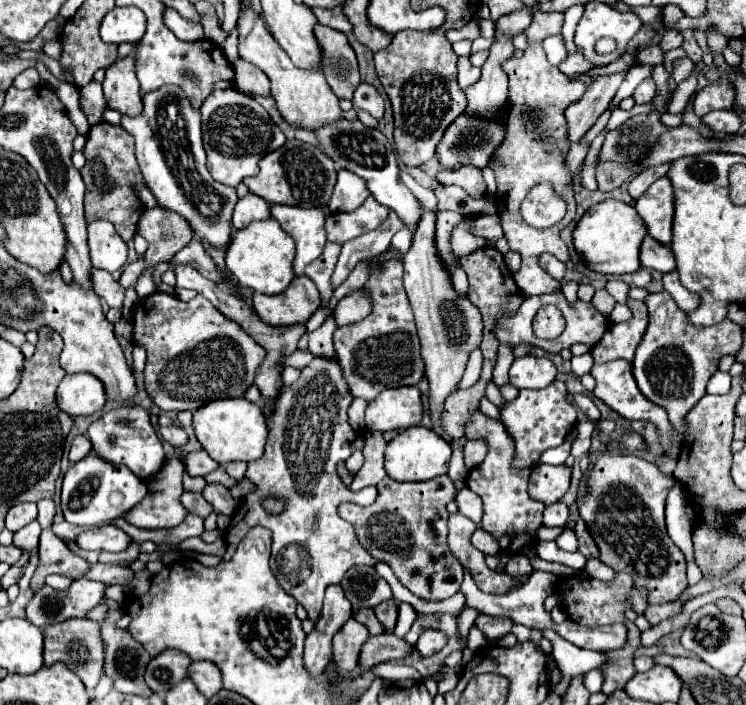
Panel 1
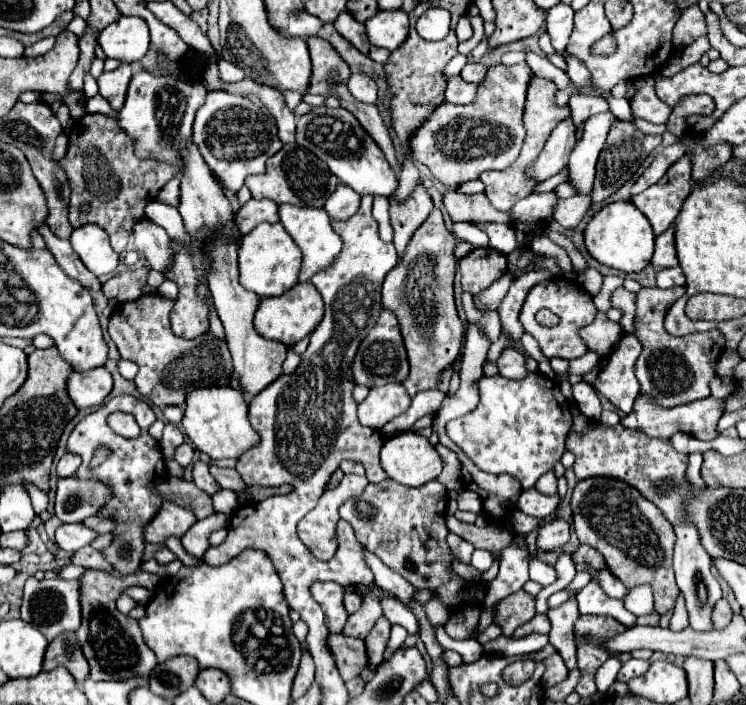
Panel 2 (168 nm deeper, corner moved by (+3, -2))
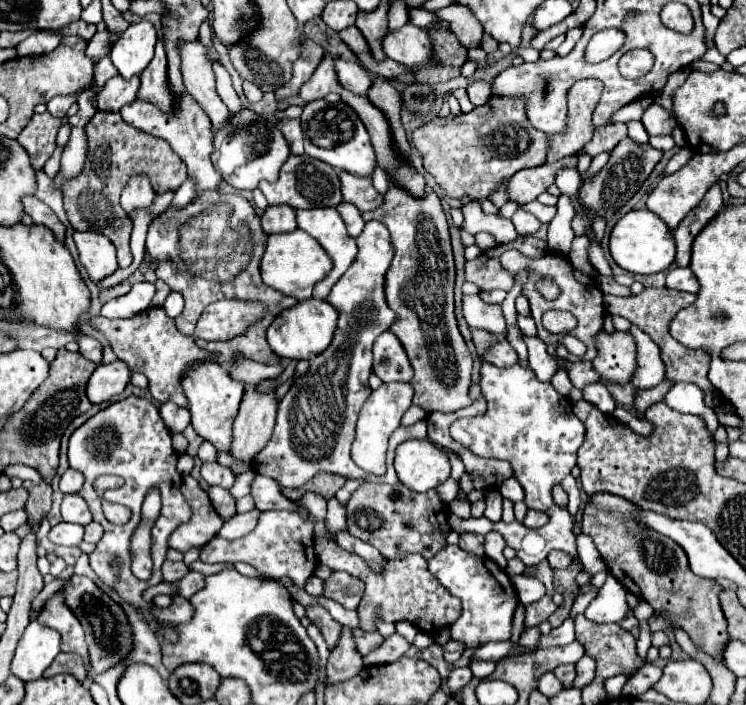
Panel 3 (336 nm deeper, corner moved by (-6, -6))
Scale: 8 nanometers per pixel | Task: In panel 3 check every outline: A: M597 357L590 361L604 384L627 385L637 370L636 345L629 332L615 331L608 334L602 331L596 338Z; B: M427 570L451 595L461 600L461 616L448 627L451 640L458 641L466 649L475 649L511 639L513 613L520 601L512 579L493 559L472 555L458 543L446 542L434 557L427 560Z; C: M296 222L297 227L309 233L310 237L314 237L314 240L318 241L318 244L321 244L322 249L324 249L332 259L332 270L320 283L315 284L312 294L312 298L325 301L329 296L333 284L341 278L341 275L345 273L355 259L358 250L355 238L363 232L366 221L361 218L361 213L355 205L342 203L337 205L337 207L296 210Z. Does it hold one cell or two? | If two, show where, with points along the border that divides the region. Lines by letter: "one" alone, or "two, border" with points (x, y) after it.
A: one
B: one
C: two, border (336, 207), (344, 222), (346, 231), (354, 238)

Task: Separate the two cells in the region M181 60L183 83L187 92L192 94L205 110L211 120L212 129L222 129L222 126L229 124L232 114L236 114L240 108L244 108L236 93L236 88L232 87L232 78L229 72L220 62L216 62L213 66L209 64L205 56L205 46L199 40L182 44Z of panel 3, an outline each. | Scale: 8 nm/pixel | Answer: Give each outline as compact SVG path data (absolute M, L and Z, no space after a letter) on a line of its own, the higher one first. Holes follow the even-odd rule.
M199 40L182 44L181 60L183 83L187 92L205 110L212 129L222 129L222 126L229 124L232 114L217 94L215 73L205 56L205 46Z
M216 62L213 66L213 72L216 78L216 91L223 103L231 114L236 114L240 108L244 108L241 104L240 98L236 93L236 88L232 87L232 78L227 72L227 69Z

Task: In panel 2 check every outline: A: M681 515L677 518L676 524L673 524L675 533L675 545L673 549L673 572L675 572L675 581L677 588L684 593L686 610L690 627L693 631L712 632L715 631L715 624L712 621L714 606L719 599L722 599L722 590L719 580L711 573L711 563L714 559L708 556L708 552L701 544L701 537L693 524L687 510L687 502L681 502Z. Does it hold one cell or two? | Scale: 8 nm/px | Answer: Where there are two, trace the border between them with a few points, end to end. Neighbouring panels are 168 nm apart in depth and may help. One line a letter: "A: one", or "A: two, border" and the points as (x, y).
A: one

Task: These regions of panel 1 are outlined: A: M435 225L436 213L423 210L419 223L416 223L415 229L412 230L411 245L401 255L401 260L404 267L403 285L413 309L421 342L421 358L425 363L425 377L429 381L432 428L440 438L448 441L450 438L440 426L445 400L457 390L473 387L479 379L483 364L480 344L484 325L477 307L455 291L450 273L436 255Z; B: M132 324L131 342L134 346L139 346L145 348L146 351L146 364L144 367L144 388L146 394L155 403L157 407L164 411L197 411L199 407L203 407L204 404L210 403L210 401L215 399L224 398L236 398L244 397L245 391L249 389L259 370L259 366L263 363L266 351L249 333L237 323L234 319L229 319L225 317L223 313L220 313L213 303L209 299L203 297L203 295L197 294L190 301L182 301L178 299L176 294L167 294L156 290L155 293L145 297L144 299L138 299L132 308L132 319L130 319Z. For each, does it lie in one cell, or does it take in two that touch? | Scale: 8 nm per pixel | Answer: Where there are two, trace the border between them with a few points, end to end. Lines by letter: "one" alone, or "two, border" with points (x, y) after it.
A: two, border (479, 348), (476, 348), (468, 356), (468, 361), (457, 384), (458, 389)
B: one

